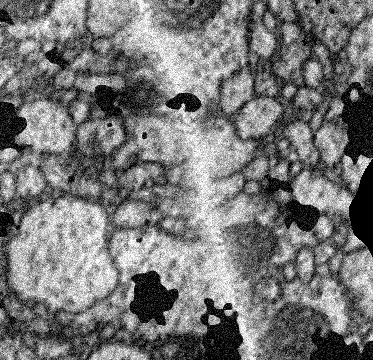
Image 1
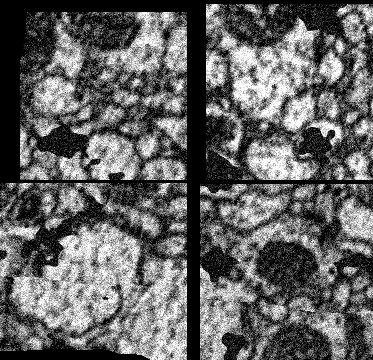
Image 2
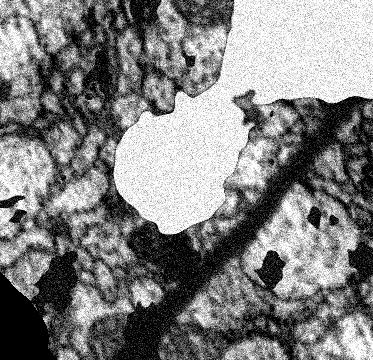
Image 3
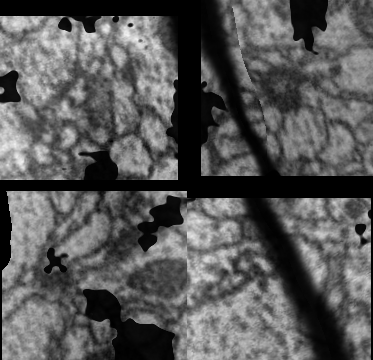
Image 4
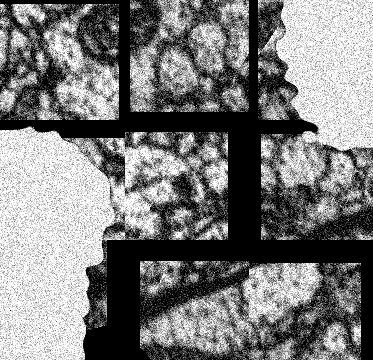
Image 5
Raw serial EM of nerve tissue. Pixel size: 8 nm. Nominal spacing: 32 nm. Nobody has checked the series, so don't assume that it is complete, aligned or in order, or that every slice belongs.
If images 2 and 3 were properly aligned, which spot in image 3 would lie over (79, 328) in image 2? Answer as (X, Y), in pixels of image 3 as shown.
(283, 292)

